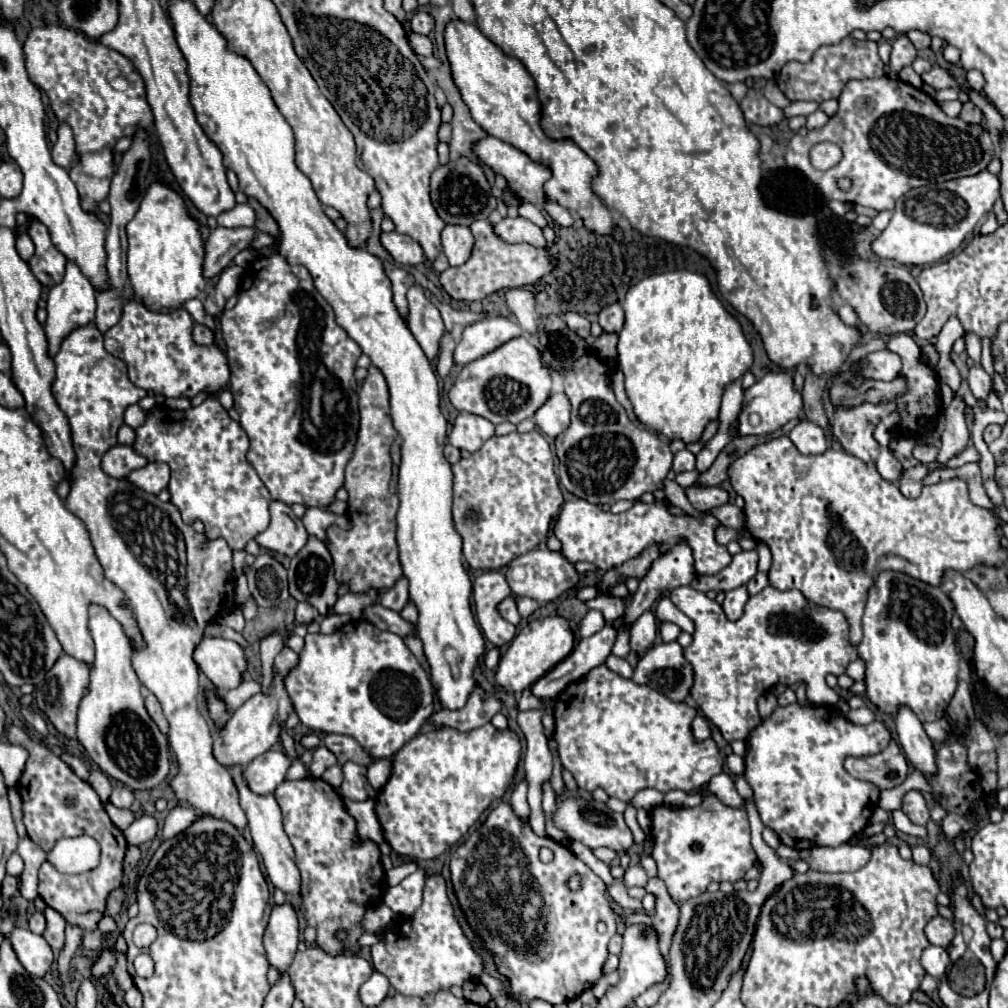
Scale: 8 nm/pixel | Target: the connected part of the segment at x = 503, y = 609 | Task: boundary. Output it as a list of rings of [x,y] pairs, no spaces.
[[[506,597],[506,599],[502,599],[500,603],[498,603],[498,613],[508,621],[508,623],[512,623],[512,625],[518,625],[520,623],[520,613],[518,613],[518,609],[516,609],[516,603],[514,603],[514,599],[512,597]]]

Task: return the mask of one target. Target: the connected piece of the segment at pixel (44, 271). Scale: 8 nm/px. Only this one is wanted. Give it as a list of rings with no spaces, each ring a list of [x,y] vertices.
[[[34,219],[26,227],[26,233],[30,235],[30,239],[34,241],[34,247],[36,247],[32,259],[28,261],[32,273],[44,287],[58,285],[64,279],[66,257],[60,251],[56,251],[56,247],[52,245],[48,227],[44,223],[40,223],[38,219]]]

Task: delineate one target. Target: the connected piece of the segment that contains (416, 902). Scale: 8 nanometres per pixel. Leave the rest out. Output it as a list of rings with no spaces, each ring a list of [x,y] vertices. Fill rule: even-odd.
[[[418,869],[406,879],[402,879],[396,887],[388,887],[382,901],[400,917],[400,919],[410,919],[414,911],[422,903],[422,891],[424,891],[424,881],[426,881],[426,871]]]

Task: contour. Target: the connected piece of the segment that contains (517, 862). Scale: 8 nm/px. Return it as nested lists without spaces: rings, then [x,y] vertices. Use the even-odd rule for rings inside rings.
[[[500,803],[490,811],[486,821],[480,825],[480,835],[470,835],[450,859],[450,877],[454,895],[464,911],[470,927],[480,937],[484,947],[492,953],[496,969],[510,983],[510,993],[518,997],[520,1003],[532,999],[548,1001],[550,1005],[568,1003],[578,997],[584,989],[590,989],[604,975],[604,963],[608,959],[608,941],[616,933],[616,915],[612,911],[610,899],[606,897],[604,881],[584,865],[568,847],[556,843],[550,837],[538,837],[530,829],[528,821],[516,819],[508,803]],[[550,847],[554,859],[550,863],[540,861],[540,849]],[[526,867],[536,867],[536,879]],[[580,875],[580,891],[570,891],[568,879]],[[552,909],[552,919],[544,911]],[[604,919],[608,931],[602,935],[596,931],[596,923]]]

